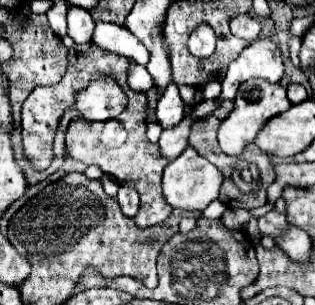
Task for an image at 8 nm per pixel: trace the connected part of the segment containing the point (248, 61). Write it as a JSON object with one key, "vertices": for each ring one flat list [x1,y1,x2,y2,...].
{"vertices":[[256,39,228,67,228,73,222,81,220,97,234,99,238,87,248,79,260,77,270,83,278,83,282,75,284,75,284,61,278,45,270,39]]}

